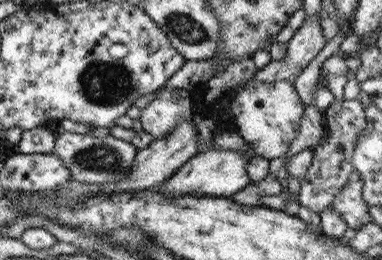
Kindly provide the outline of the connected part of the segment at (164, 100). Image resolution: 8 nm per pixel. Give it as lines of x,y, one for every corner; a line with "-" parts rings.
159,89
157,90
159,95
141,109
138,118
142,131
146,132
152,140
163,138
177,126
180,120
191,116
185,90

